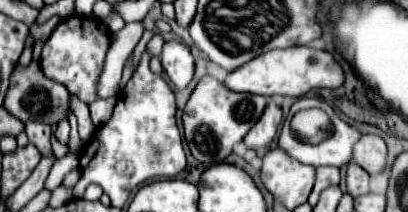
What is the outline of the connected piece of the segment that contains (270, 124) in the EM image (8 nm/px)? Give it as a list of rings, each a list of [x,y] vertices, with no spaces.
[[[268,102],[264,116],[258,120],[256,126],[252,126],[252,132],[248,132],[248,136],[244,138],[246,148],[252,148],[252,150],[268,148],[270,142],[278,136],[280,122],[282,122],[280,106],[276,106],[274,102]]]

